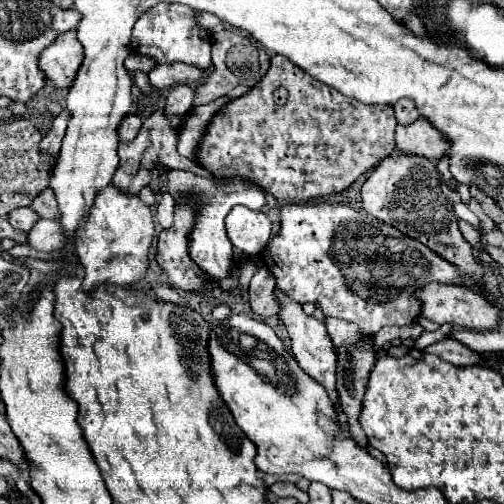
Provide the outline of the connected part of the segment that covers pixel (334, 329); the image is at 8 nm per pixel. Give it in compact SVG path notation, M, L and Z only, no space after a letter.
M326 318L324 324L326 324L326 330L328 330L328 334L330 334L330 338L332 338L336 350L338 350L340 346L344 346L344 344L352 344L352 342L358 342L358 340L366 340L366 338L360 334L360 330L358 330L354 324L346 322L346 320Z

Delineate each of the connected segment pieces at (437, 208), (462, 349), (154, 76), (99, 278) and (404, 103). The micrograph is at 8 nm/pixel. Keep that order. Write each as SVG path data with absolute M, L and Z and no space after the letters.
M392 154L384 158L370 172L370 178L362 186L362 208L370 216L398 228L402 234L420 240L442 258L456 264L464 274L480 280L482 270L472 254L472 246L462 238L458 230L452 188L444 182L434 162L406 154Z
M444 338L436 344L430 344L422 352L430 352L440 356L442 360L454 364L454 366L478 366L484 364L484 356L480 352L470 350L466 344L454 340L454 338Z
M170 62L170 64L158 64L148 72L148 78L154 86L166 90L174 88L176 84L186 84L186 82L198 82L206 76L204 68L190 66L184 62Z
M108 186L98 192L90 216L76 232L76 252L84 266L84 292L92 292L98 284L132 286L146 276L148 250L154 238L152 210L138 198L126 198Z
M402 98L400 102L394 104L394 114L396 114L396 120L398 120L400 126L408 126L408 124L416 122L418 116L420 116L414 102L408 100L408 98Z

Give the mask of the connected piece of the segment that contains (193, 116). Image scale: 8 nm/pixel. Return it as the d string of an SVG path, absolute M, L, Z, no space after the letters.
M218 98L214 102L196 106L186 114L186 118L182 122L182 130L178 130L178 152L180 152L180 156L194 160L194 152L196 152L194 148L198 146L208 122L216 114L216 110L226 106L226 102L228 102L228 98Z

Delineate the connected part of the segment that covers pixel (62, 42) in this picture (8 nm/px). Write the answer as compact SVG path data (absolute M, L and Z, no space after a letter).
M68 30L62 36L58 36L50 48L42 50L38 64L56 88L68 88L72 86L82 60L84 52L82 44L76 38L76 30Z

